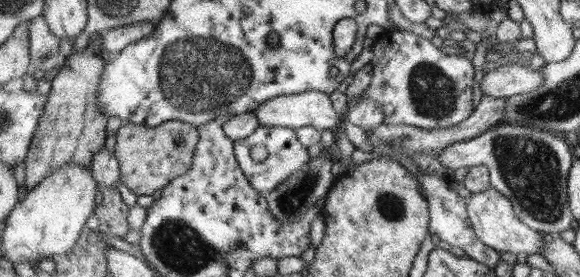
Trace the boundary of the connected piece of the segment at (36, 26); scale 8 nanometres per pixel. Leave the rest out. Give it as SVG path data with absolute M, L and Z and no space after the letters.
M42 16L29 22L29 57L33 70L52 70L63 61L58 38L52 34Z

